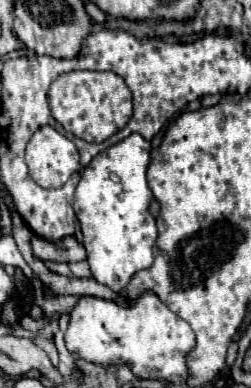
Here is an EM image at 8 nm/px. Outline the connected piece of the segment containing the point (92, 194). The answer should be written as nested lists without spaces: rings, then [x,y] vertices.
[[[131,134],[111,148],[99,152],[81,172],[75,188],[75,214],[83,230],[83,246],[93,278],[123,292],[137,270],[153,264],[153,246],[157,240],[155,218],[149,212],[153,194],[147,184],[147,166],[151,160],[151,144],[139,134]]]

